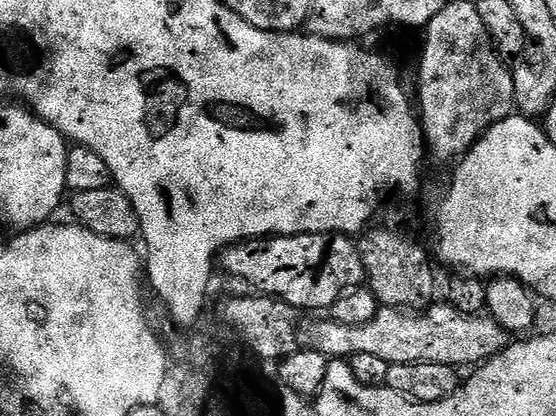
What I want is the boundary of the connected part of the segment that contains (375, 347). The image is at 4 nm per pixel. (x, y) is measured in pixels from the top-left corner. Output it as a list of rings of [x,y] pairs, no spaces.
[[[437,301],[419,313],[401,311],[399,307],[381,306],[374,321],[366,325],[342,325],[330,317],[316,317],[313,323],[305,322],[302,339],[307,350],[327,355],[329,360],[351,359],[354,353],[367,353],[393,363],[429,363],[450,365],[457,369],[475,368],[504,350],[510,336],[487,314],[467,315],[459,312],[447,301]]]

